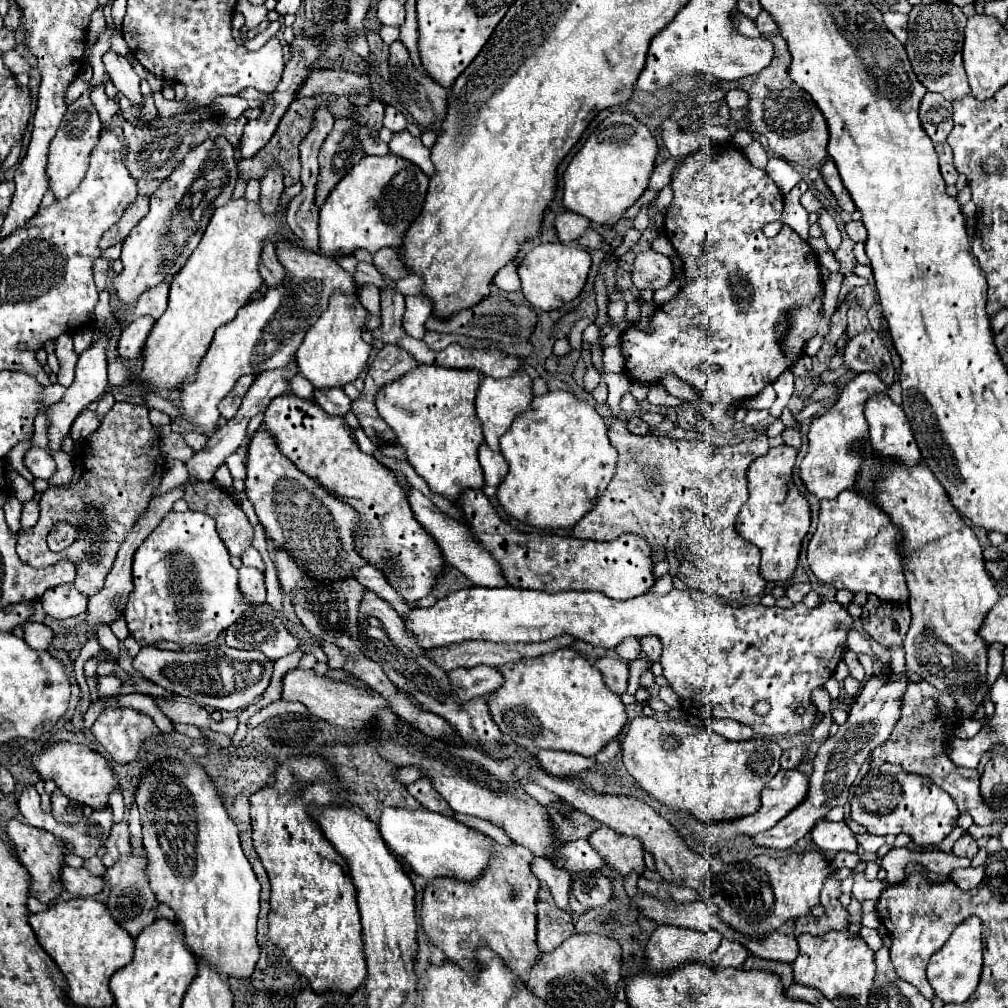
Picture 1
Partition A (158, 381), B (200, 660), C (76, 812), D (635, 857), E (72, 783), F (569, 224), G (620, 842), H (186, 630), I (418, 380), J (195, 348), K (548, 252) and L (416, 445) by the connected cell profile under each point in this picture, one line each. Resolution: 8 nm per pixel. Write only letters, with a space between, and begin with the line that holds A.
A J
B
C
D G
E
F
H
I L
K

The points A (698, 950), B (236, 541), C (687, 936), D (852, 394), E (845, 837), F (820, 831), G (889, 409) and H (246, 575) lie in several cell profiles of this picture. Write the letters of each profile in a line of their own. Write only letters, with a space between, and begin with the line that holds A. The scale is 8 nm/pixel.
A C
B
D
E F
G
H

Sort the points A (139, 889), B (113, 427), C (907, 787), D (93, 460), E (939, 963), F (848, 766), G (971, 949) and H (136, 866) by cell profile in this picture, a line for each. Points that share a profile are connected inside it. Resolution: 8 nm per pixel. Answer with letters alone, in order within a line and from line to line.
A H
B D
C
E G
F

